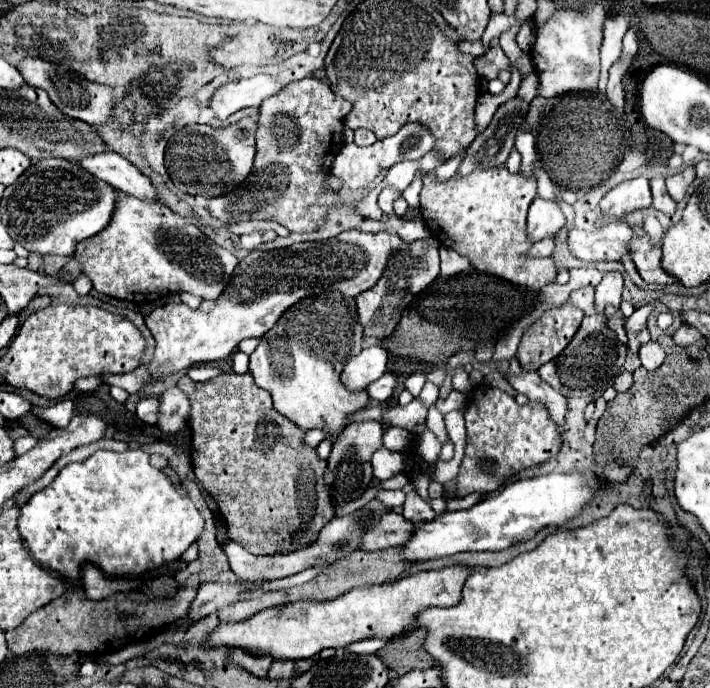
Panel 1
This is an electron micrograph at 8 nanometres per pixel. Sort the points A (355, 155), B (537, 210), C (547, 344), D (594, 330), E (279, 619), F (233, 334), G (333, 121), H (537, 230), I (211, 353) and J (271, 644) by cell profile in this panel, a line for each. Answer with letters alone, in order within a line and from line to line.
A
B H
C
D
E J
F I
G

